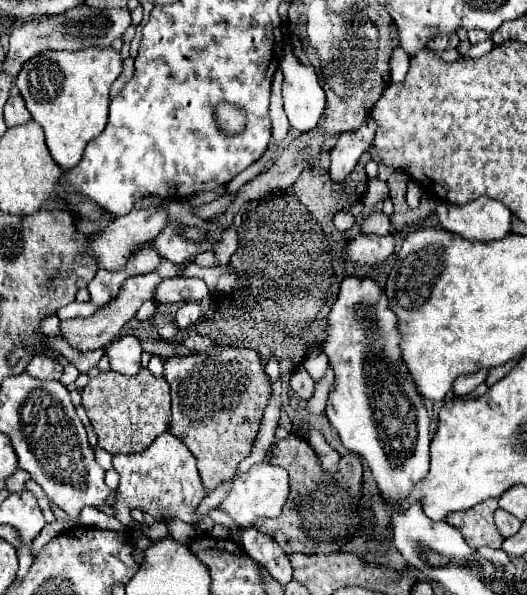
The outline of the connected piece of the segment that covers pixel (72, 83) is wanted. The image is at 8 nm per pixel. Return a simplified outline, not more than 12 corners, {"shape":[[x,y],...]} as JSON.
{"shape":[[112,48],[44,52],[16,86],[62,170],[108,120]]}

